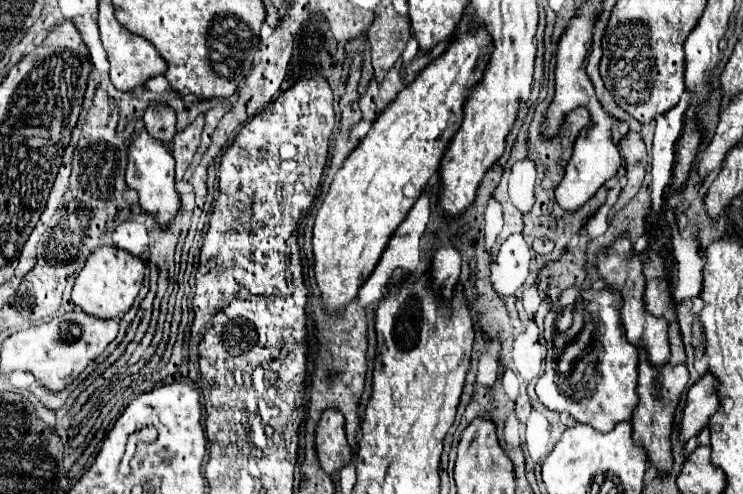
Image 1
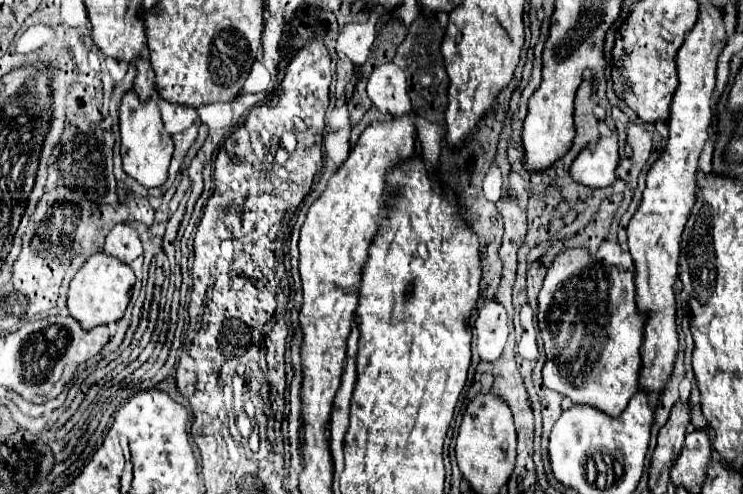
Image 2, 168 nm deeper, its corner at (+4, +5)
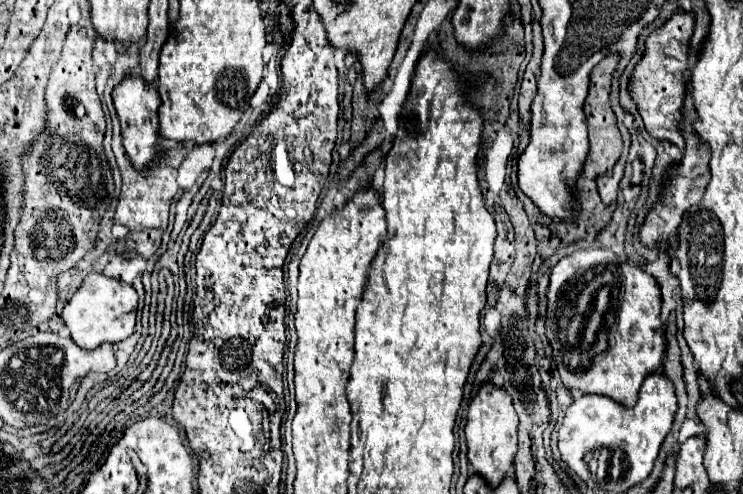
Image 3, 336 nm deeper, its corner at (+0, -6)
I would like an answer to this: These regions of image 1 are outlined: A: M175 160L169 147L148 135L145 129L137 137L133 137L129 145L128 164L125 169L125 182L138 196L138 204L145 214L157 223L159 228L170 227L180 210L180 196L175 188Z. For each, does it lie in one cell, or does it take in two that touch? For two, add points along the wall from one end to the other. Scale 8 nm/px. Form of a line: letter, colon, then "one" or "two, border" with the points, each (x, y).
A: one

